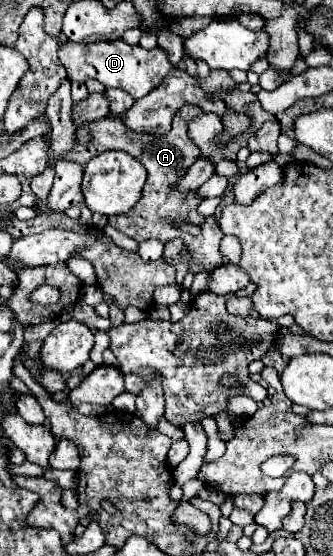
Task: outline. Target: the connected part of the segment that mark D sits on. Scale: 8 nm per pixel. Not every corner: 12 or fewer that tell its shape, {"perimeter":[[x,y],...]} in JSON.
{"perimeter":[[123,40],[59,48],[71,82],[135,100],[175,68],[167,50]]}

